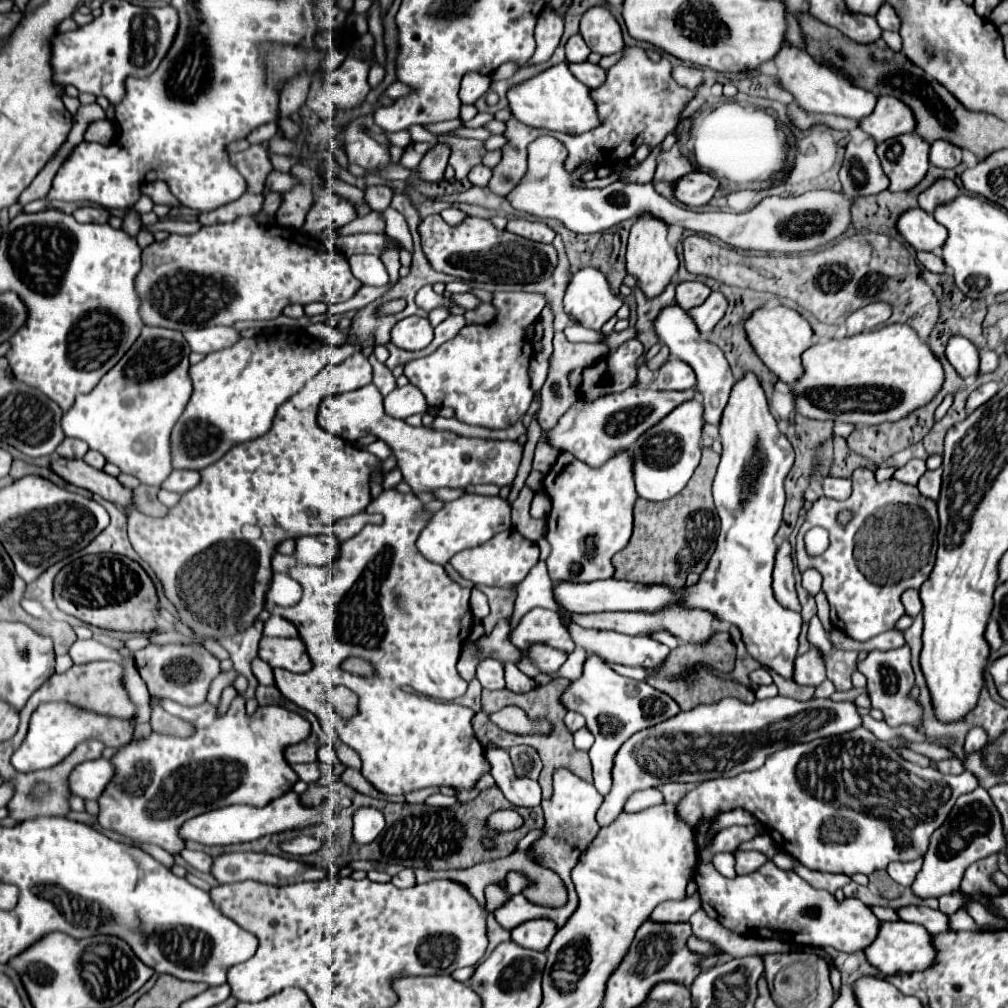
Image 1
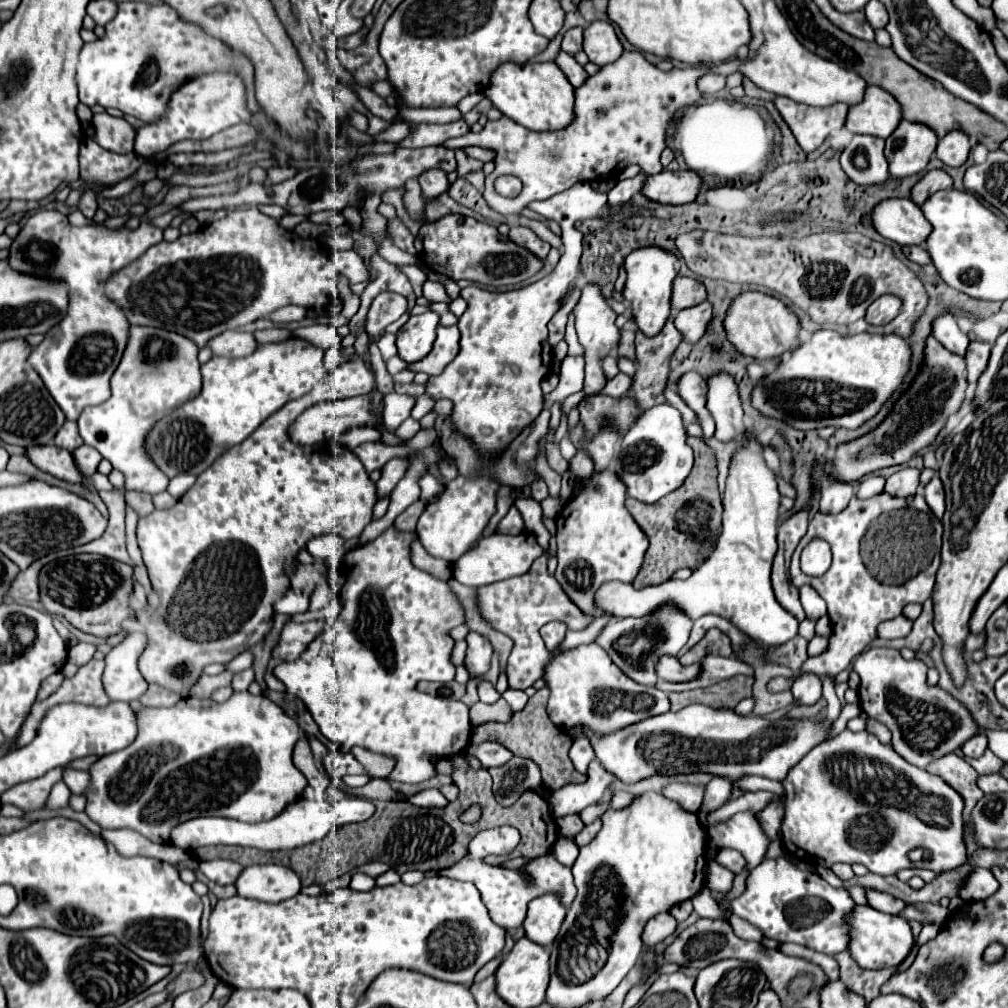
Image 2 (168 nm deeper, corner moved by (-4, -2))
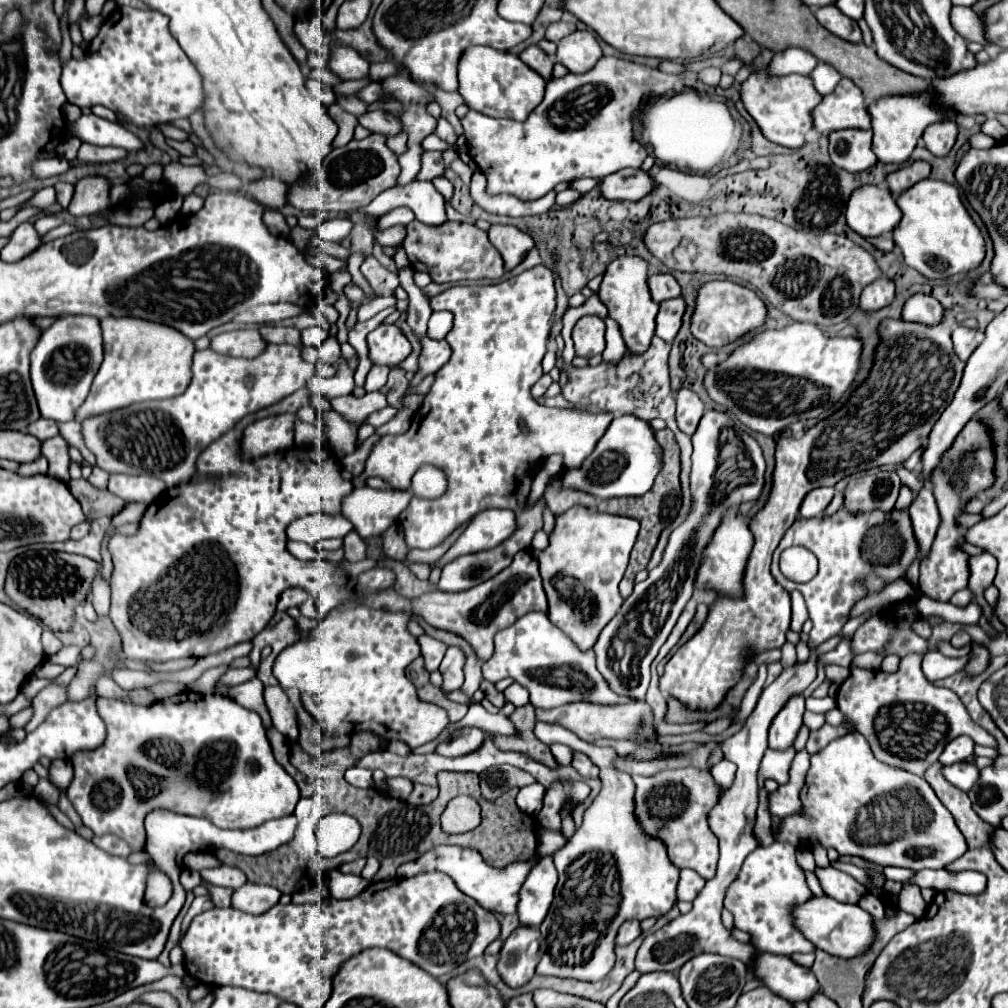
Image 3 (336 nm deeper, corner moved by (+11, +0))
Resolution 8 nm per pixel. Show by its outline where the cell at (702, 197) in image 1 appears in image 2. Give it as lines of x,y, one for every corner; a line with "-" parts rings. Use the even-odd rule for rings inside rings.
661,170
655,176
647,176
641,194
659,204
687,204
699,194
701,178
693,170

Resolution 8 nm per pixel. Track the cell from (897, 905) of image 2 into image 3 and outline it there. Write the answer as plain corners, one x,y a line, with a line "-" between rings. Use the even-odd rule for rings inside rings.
828,866
828,868
816,868
816,876
824,888
824,892
838,902
848,902
848,904
858,904
860,898
868,894
868,890
858,884
852,876

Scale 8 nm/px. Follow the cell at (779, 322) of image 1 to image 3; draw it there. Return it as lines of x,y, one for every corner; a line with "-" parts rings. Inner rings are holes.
714,280
700,288
698,300
696,300
696,312
692,316
692,334
700,342
704,342
710,348
720,348
730,342
740,340
748,332
760,328
766,322
768,310
766,304
752,292
750,288
744,288
740,284
728,282
728,280

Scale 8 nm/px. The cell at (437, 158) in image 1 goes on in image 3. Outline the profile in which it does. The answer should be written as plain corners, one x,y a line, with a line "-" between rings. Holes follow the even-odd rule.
414,180
406,186
388,188
380,196
376,196
372,204
368,204
364,210
368,214
384,216
386,212
398,206
408,206
416,214
416,220
430,226
438,226
446,220
444,196
432,186
432,182
424,180

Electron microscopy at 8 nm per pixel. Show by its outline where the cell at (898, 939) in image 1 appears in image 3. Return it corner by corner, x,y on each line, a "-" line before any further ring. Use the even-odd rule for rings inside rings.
822,896
822,898
810,898
808,904
798,906
796,908
796,926
800,928
800,932
806,938
812,938
812,942
838,958
856,958
866,954
874,940
876,940
876,926
874,926
874,918
862,910
860,906
848,906
844,902
836,902
834,898

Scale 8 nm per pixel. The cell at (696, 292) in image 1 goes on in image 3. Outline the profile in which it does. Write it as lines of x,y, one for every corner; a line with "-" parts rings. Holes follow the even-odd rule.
654,274
648,278
648,286
650,286
650,294
654,302
658,304
664,300
678,298
682,294
682,288
672,274

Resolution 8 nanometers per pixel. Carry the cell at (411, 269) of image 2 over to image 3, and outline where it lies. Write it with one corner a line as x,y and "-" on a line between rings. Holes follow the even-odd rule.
432,312
430,322
428,322
428,334
432,338
442,340
450,328
452,328
452,314
450,312

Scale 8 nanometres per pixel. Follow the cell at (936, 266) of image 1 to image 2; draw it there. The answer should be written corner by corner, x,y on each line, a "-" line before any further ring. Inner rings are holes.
903,246
901,250
903,250
903,254
905,254
911,262
915,262
915,264
919,264
919,266
931,264
931,258
929,258
929,254
927,254
927,250
925,250
923,246

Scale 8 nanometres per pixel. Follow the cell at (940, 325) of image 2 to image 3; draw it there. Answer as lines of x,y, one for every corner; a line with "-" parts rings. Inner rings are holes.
924,294
910,296
902,310
902,320
926,324
926,326
938,326
942,322
942,316
944,316
942,304
936,298

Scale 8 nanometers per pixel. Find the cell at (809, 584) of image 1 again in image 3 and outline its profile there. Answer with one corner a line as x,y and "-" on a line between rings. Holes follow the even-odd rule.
790,592
792,596
792,624
790,624
790,630
794,632
800,632
802,630
802,624
808,620
808,610
806,610
806,602
802,598
800,592

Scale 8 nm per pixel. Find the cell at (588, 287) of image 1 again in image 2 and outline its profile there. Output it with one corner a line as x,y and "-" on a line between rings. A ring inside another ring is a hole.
585,284
583,286
583,294
579,304
573,310
575,314
575,324
577,324
577,334
579,334
579,342
585,348
585,392
597,392
605,386
605,376
601,370
601,362
603,358
607,358
619,344
619,328
615,326
615,318
617,314
607,306
605,298
599,292
599,286
595,284

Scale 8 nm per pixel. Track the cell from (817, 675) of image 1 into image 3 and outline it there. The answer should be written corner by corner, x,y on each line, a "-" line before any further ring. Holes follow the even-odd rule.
794,694
784,708
776,714
776,718
772,720
770,726
770,734
768,734
768,744
770,748
776,750
784,750
788,746
792,746
800,726
802,726
802,716
804,716
804,694

